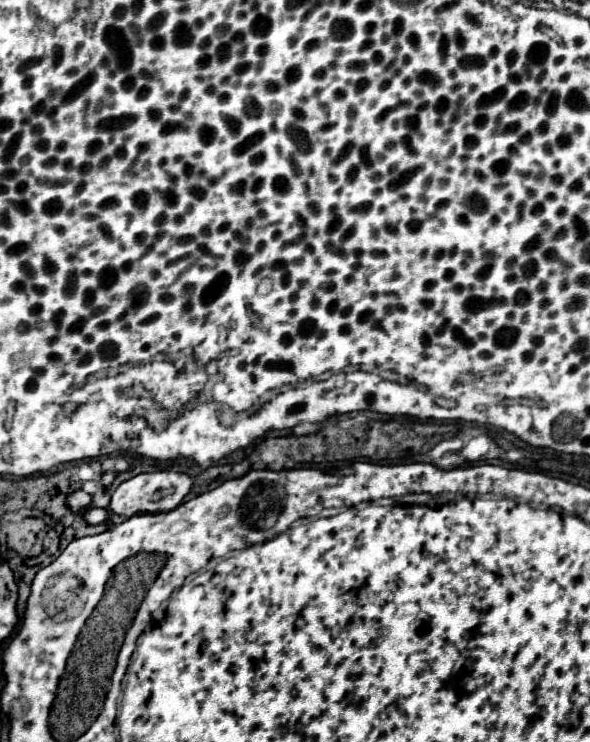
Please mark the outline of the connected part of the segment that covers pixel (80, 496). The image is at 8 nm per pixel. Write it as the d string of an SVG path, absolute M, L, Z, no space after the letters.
M79 489L79 491L73 491L73 493L67 495L65 505L67 505L73 513L83 513L83 511L87 511L87 509L91 507L91 501L93 501L93 497L91 497L89 493L85 493L83 489Z

